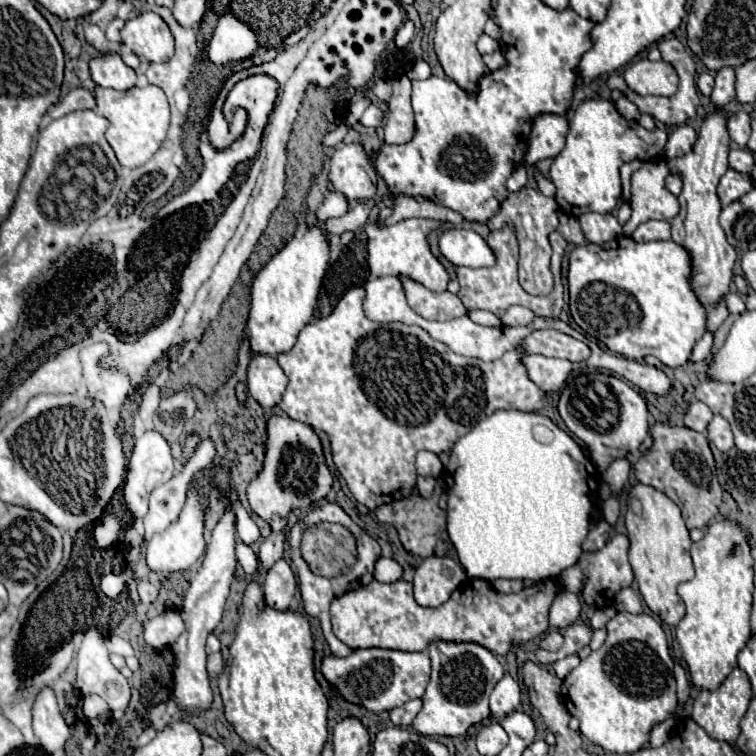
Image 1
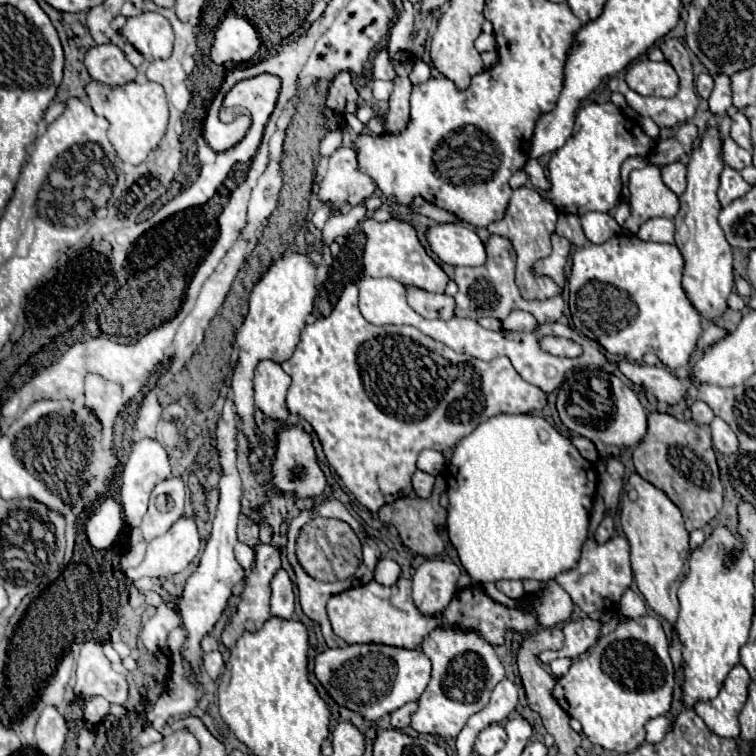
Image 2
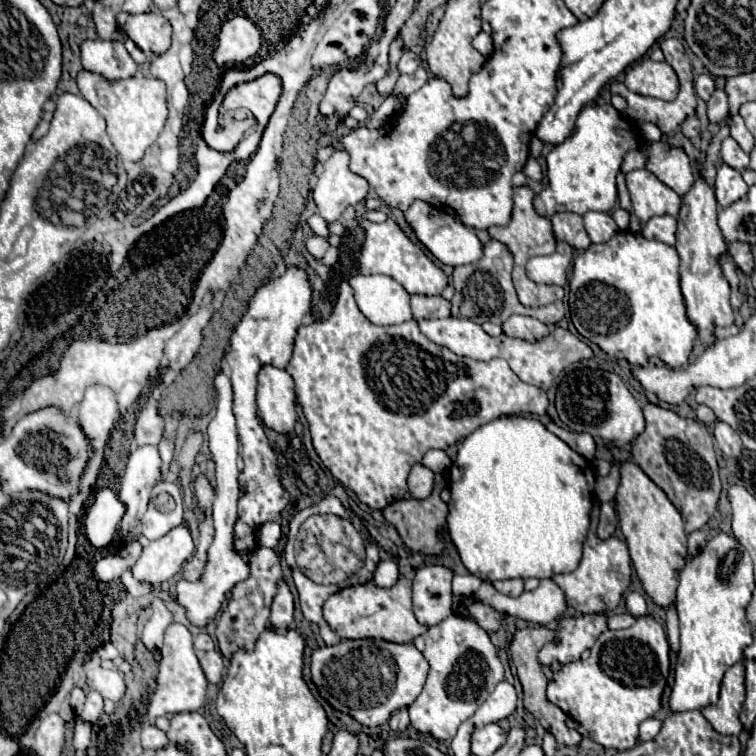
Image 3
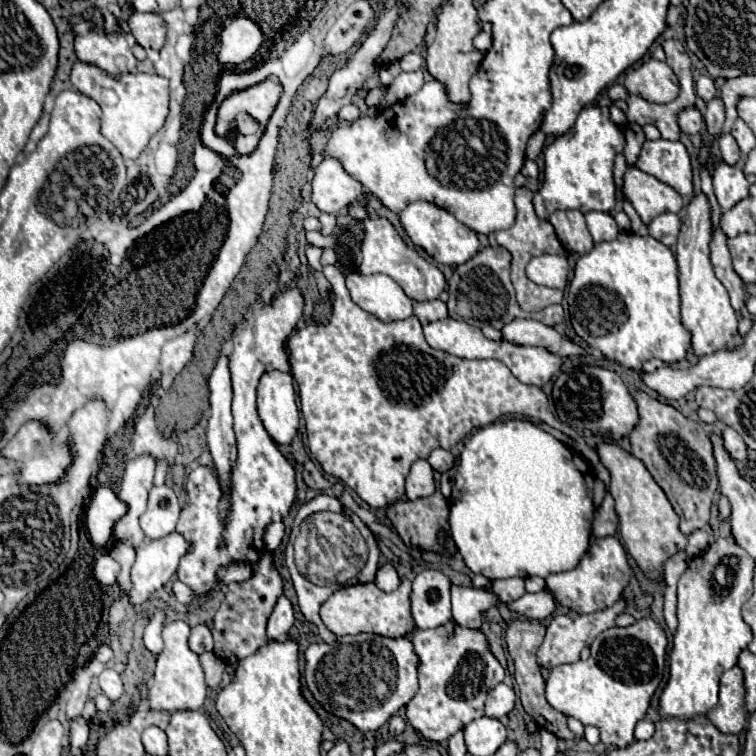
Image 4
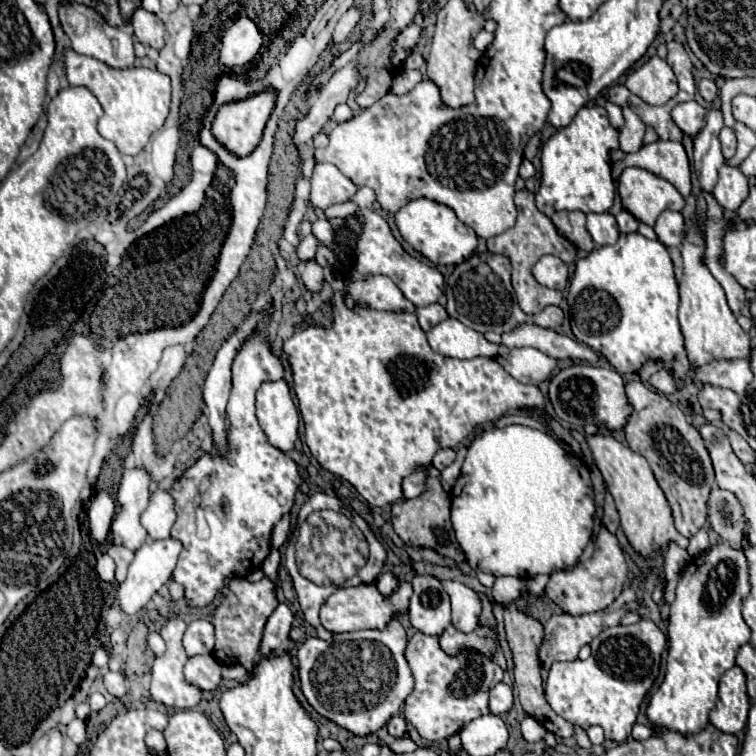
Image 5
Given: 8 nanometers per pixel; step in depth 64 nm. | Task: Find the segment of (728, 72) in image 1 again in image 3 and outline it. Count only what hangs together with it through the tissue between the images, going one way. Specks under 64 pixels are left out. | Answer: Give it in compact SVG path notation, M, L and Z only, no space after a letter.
M716 90L708 100L708 120L720 124L726 118L728 118L728 96L724 96L724 90Z

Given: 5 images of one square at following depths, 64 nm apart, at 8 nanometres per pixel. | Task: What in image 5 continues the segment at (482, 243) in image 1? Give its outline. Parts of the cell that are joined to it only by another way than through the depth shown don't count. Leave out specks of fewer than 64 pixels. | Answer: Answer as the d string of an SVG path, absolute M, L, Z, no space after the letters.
M416 198L408 202L394 214L394 220L400 236L410 244L410 248L420 252L424 258L428 258L434 264L444 264L444 266L460 264L474 254L478 244L476 232L468 228L464 222L460 222L452 208L428 198Z

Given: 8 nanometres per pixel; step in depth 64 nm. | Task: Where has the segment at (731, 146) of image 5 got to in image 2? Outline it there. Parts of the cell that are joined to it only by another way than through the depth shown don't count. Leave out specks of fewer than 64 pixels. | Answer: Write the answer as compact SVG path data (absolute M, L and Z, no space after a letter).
M724 136L722 142L722 160L726 166L734 168L734 170L742 170L746 166L752 164L752 154L744 148L740 148L730 136Z

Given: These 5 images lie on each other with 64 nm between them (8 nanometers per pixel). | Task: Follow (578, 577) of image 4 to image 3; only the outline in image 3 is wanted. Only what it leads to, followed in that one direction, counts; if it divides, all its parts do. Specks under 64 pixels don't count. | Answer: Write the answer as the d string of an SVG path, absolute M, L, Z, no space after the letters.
M594 500L591 525L586 544L584 544L584 556L580 560L580 566L574 572L552 576L552 582L556 582L562 588L564 596L566 596L566 604L582 614L598 614L598 612L610 612L610 610L618 608L622 594L630 584L630 574L632 574L626 542L622 542L618 538L601 540L596 535L600 505L599 500Z

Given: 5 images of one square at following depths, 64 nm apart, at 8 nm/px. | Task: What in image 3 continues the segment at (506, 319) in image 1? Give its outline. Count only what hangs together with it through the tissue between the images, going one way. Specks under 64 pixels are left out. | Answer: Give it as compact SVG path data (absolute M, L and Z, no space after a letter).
M514 314L514 316L510 316L510 318L502 324L502 332L504 332L506 336L512 336L512 338L536 342L536 340L546 338L546 336L550 334L550 326L542 324L542 322L536 320L536 318Z

